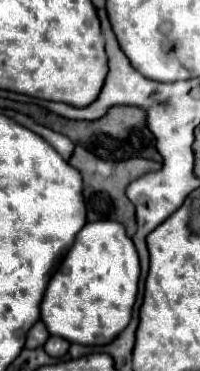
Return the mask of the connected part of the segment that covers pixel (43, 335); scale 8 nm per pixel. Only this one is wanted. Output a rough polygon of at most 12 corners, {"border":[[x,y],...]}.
{"border":[[37,324],[27,334],[29,350],[41,348],[49,338],[45,324]]}

